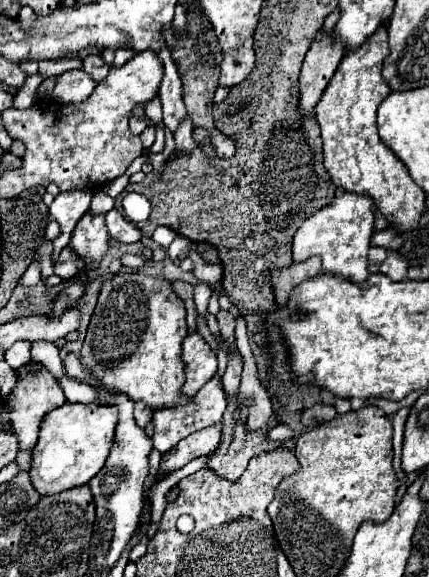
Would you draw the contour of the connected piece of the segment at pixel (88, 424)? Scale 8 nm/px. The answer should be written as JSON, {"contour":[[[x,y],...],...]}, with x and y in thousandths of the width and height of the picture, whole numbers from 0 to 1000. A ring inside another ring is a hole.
{"contour":[[[149,697],[107,718],[93,738],[93,763],[75,780],[70,828],[93,860],[135,856],[205,839],[242,808],[275,735],[275,704],[266,700],[168,700]]]}

